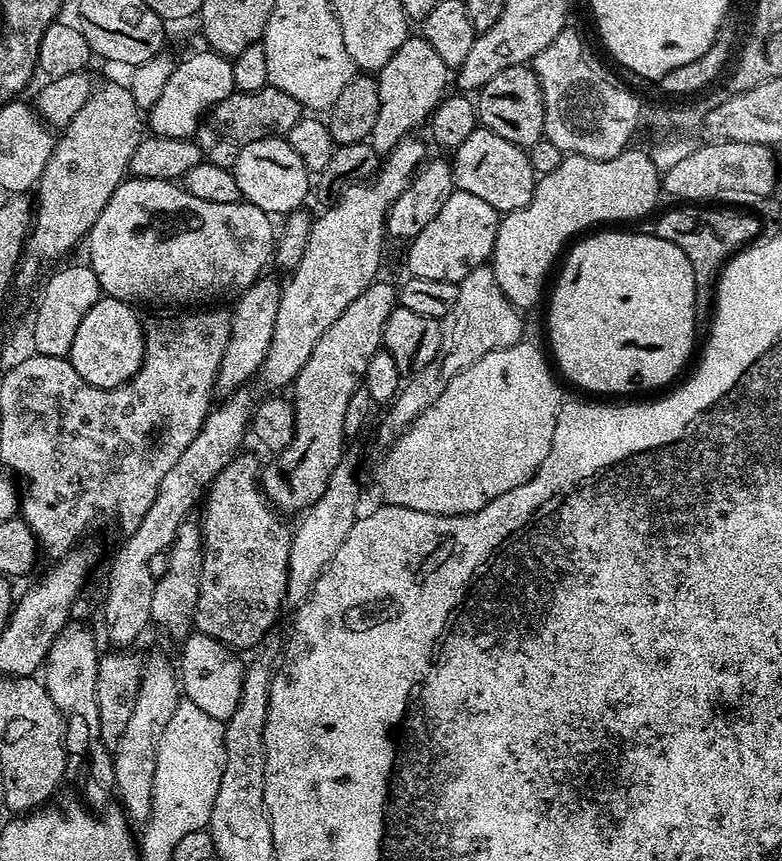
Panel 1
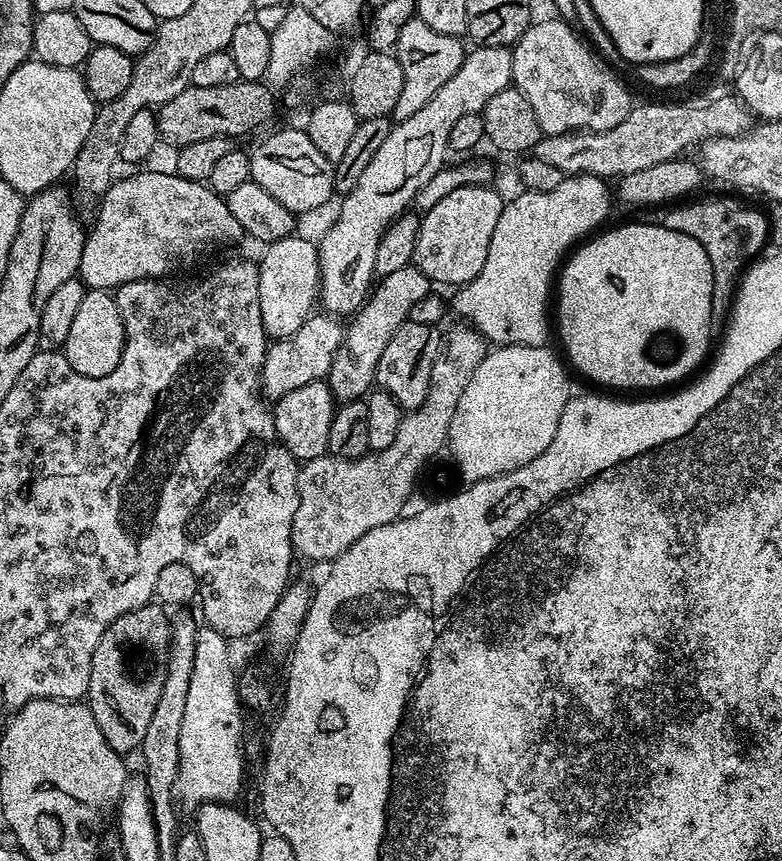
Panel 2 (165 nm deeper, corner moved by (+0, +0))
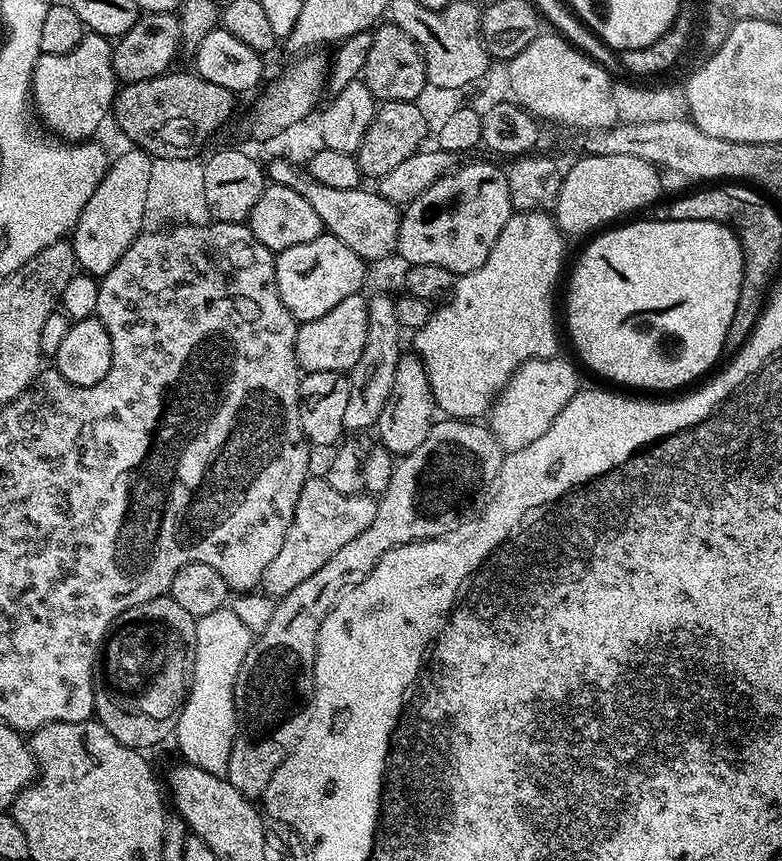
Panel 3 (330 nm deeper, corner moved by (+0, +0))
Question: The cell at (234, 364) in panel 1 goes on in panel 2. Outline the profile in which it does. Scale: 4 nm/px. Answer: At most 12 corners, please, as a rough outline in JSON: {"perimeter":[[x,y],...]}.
{"perimeter":[[293,234],[258,260],[258,310],[290,338],[320,295],[320,250]]}

